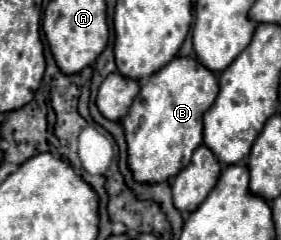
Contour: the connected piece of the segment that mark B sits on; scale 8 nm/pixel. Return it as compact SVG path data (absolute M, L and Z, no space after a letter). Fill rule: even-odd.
M173 58L143 82L129 114L121 120L127 140L127 166L137 182L169 182L187 166L191 152L203 142L203 114L219 92L215 78L195 58Z

